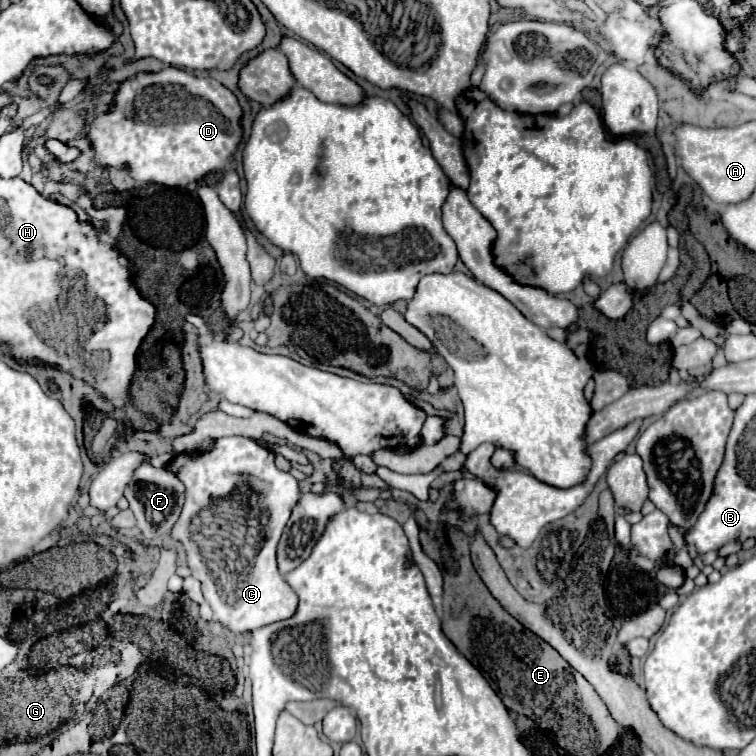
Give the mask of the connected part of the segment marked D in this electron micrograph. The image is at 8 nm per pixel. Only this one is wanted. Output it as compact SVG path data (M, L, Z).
M164 68L160 72L140 72L120 84L110 108L94 118L88 140L94 150L94 160L104 166L128 170L134 180L156 182L174 188L186 188L190 182L204 178L208 172L222 170L232 158L240 138L240 104L236 96L210 76L194 76L180 68Z

